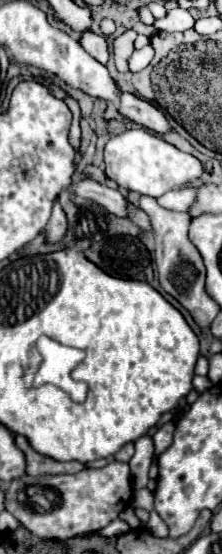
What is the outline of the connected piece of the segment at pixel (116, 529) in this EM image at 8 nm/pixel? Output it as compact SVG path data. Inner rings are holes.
M117 518L106 527L96 531L96 533L105 536L105 537L113 537L120 536L130 531L130 526L123 520Z

